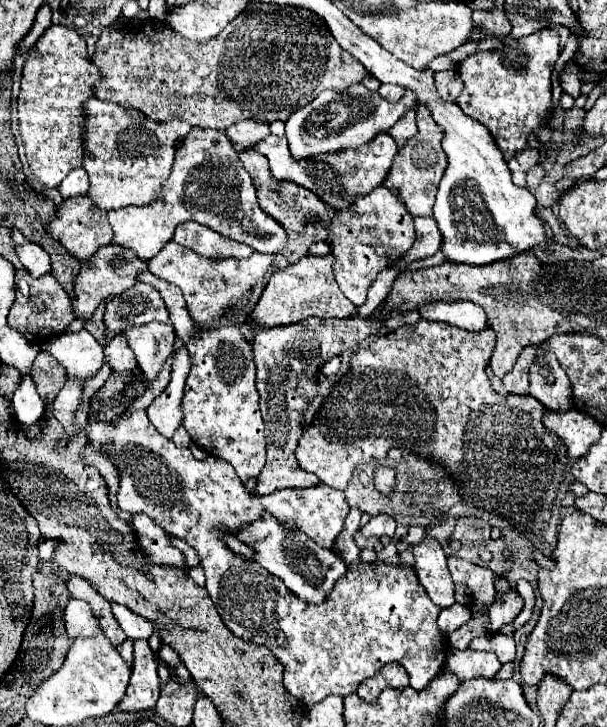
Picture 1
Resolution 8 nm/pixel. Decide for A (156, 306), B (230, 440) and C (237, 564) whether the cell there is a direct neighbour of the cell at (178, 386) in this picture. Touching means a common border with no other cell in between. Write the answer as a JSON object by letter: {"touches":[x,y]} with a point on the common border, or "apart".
{"A":"apart","B":{"touches":[185,380]},"C":{"touches":[155,428]}}

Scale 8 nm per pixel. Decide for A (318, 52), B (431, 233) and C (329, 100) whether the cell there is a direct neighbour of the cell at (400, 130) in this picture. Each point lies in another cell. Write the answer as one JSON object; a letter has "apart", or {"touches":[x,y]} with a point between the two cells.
{"A":"apart","B":"apart","C":{"touches":[399,118]}}

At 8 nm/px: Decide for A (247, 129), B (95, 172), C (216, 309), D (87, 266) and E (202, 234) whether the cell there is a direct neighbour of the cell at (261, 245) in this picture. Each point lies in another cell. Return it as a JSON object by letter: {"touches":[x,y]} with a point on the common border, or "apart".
{"A":{"touches":[231,140]},"B":{"touches":[163,182]},"C":{"touches":[159,252]},"D":{"touches":[129,251]},"E":{"touches":[212,231]}}

